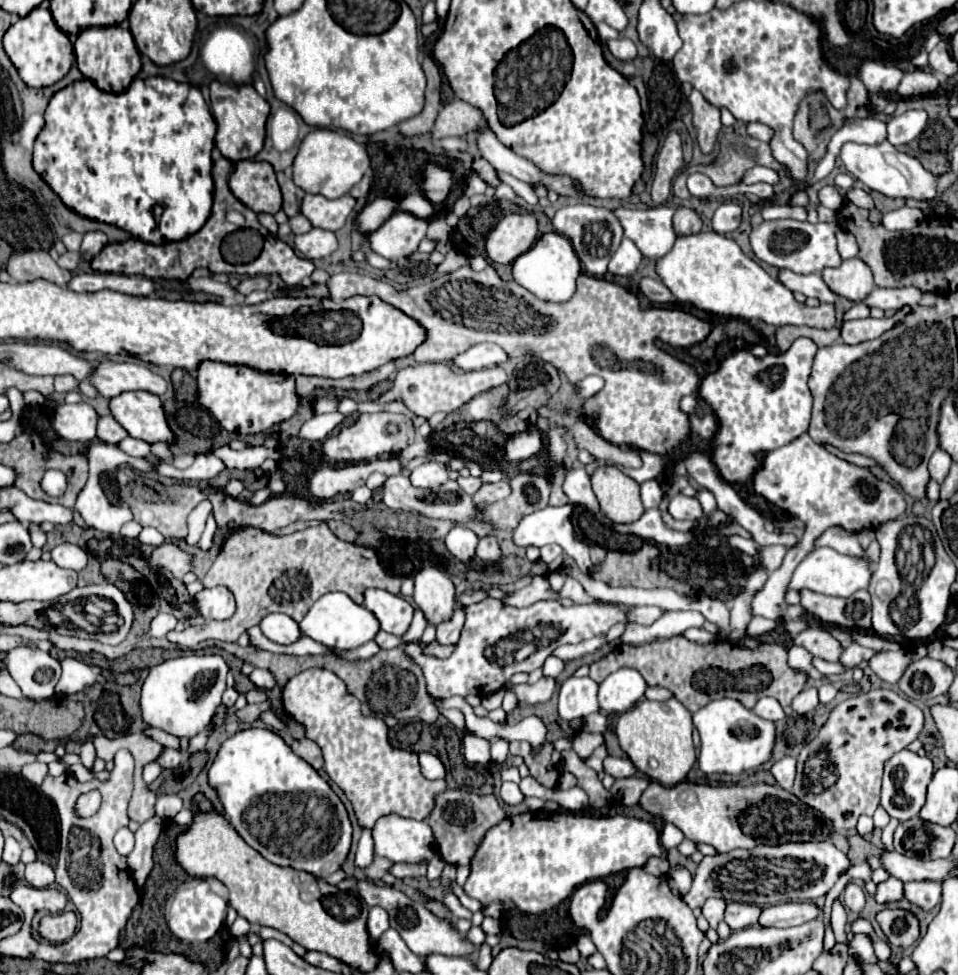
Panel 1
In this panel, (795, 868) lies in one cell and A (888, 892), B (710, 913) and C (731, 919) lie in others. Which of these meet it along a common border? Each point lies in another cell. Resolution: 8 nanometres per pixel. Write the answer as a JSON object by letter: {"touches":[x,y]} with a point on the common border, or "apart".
{"A":"apart","B":{"touches":[713,897]},"C":{"touches":[743,902]}}

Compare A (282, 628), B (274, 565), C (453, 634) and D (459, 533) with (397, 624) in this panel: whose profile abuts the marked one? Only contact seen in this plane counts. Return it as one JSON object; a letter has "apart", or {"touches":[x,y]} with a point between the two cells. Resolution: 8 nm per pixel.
{"A":"apart","B":{"touches":[378,588]},"C":"apart","D":"apart"}

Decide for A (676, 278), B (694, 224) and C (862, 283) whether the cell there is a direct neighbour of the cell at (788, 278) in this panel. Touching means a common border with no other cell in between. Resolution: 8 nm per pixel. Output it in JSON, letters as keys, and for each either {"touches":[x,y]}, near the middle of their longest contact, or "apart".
{"A":{"touches":[785,286]},"B":"apart","C":{"touches":[829,288]}}

